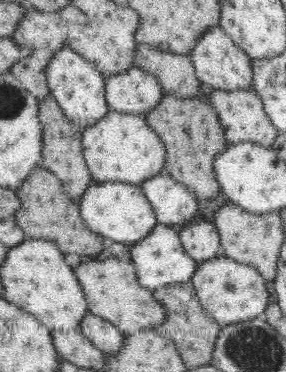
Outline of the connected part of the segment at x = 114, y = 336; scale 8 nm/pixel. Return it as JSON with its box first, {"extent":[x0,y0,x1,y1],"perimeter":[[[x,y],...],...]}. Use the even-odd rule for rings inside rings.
{"extent":[79,313,125,352],"perimeter":[[[89,313],[80,322],[79,332],[102,352],[117,352],[125,343],[125,335],[109,323]]]}

